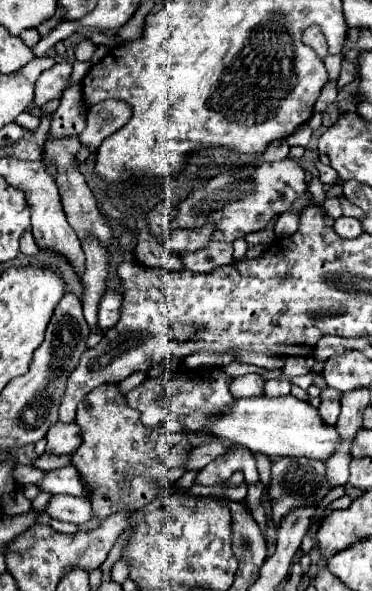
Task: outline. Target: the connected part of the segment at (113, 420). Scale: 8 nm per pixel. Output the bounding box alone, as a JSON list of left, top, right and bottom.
[72,383,190,519]

